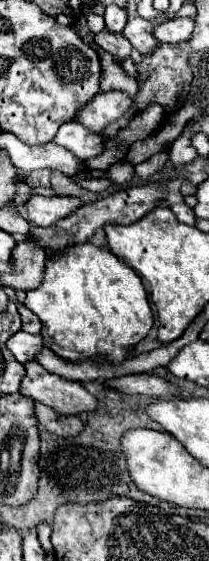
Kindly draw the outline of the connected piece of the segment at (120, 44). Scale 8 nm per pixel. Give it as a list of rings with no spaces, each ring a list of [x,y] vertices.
[[[102,30],[100,34],[96,34],[94,42],[120,62],[124,62],[132,52],[132,44],[122,34],[112,34],[108,30]]]

